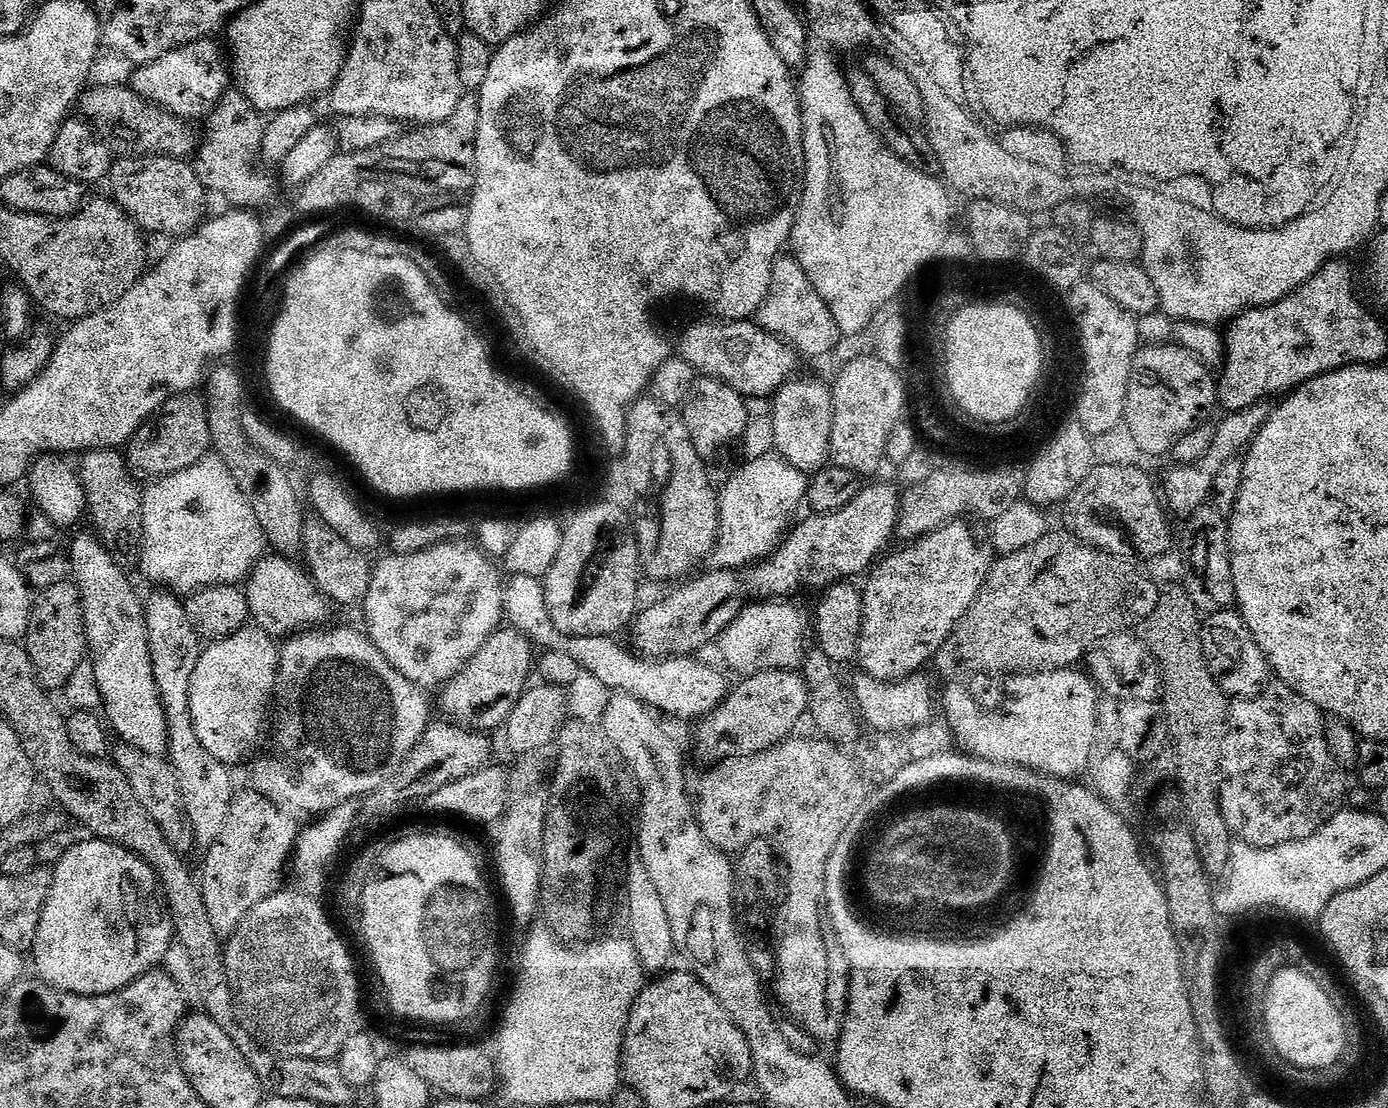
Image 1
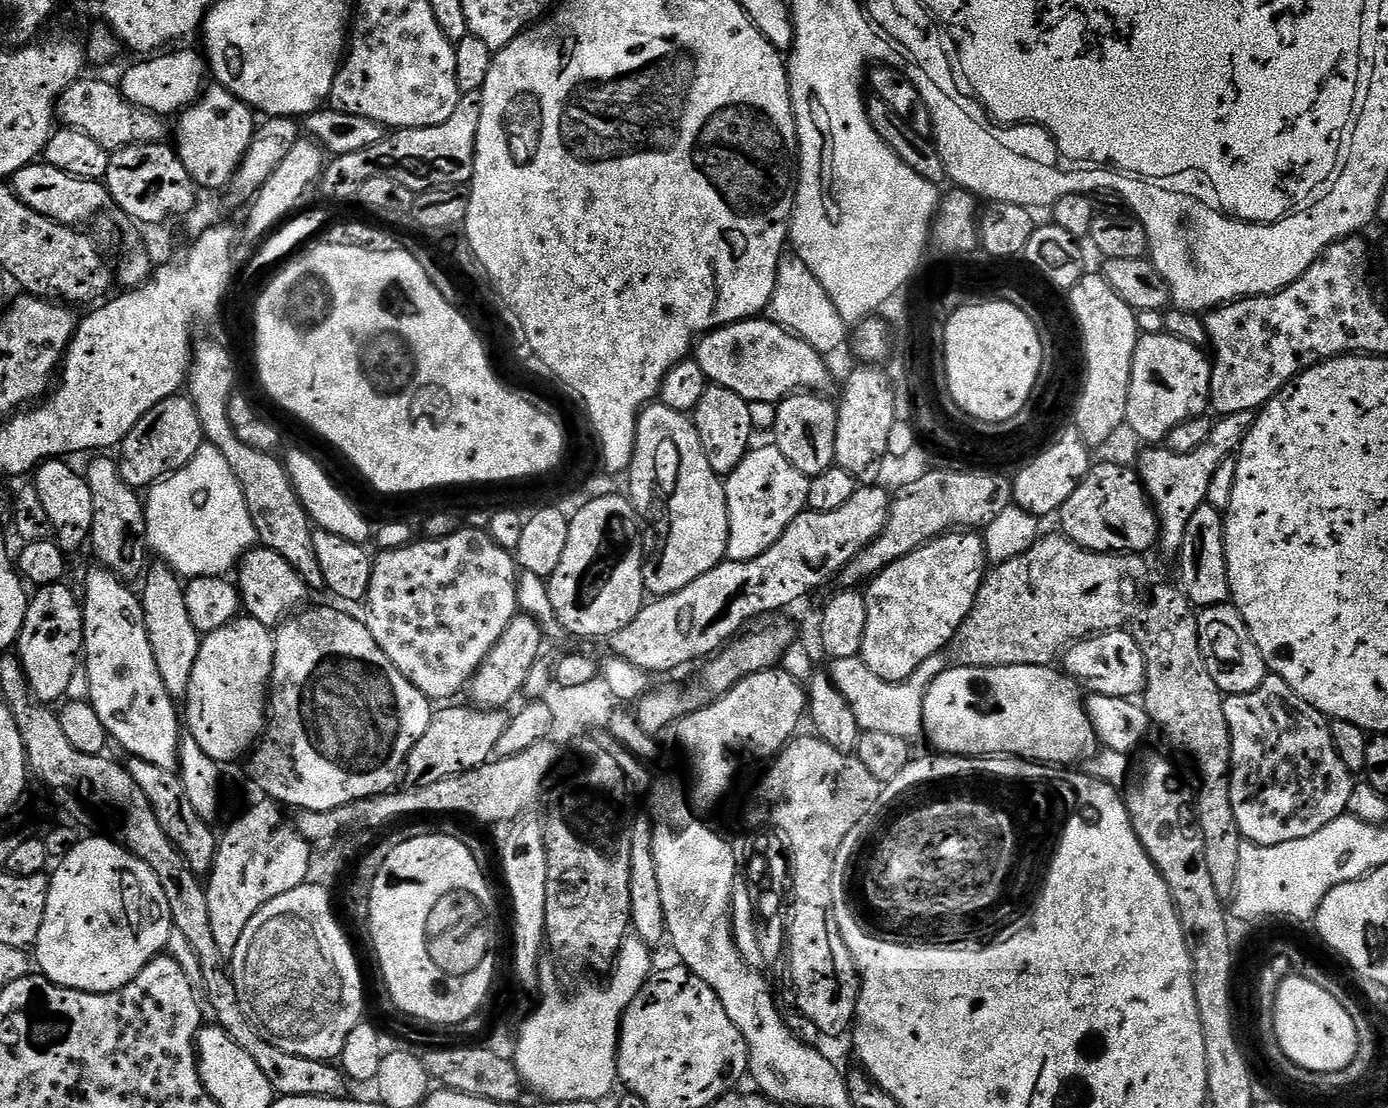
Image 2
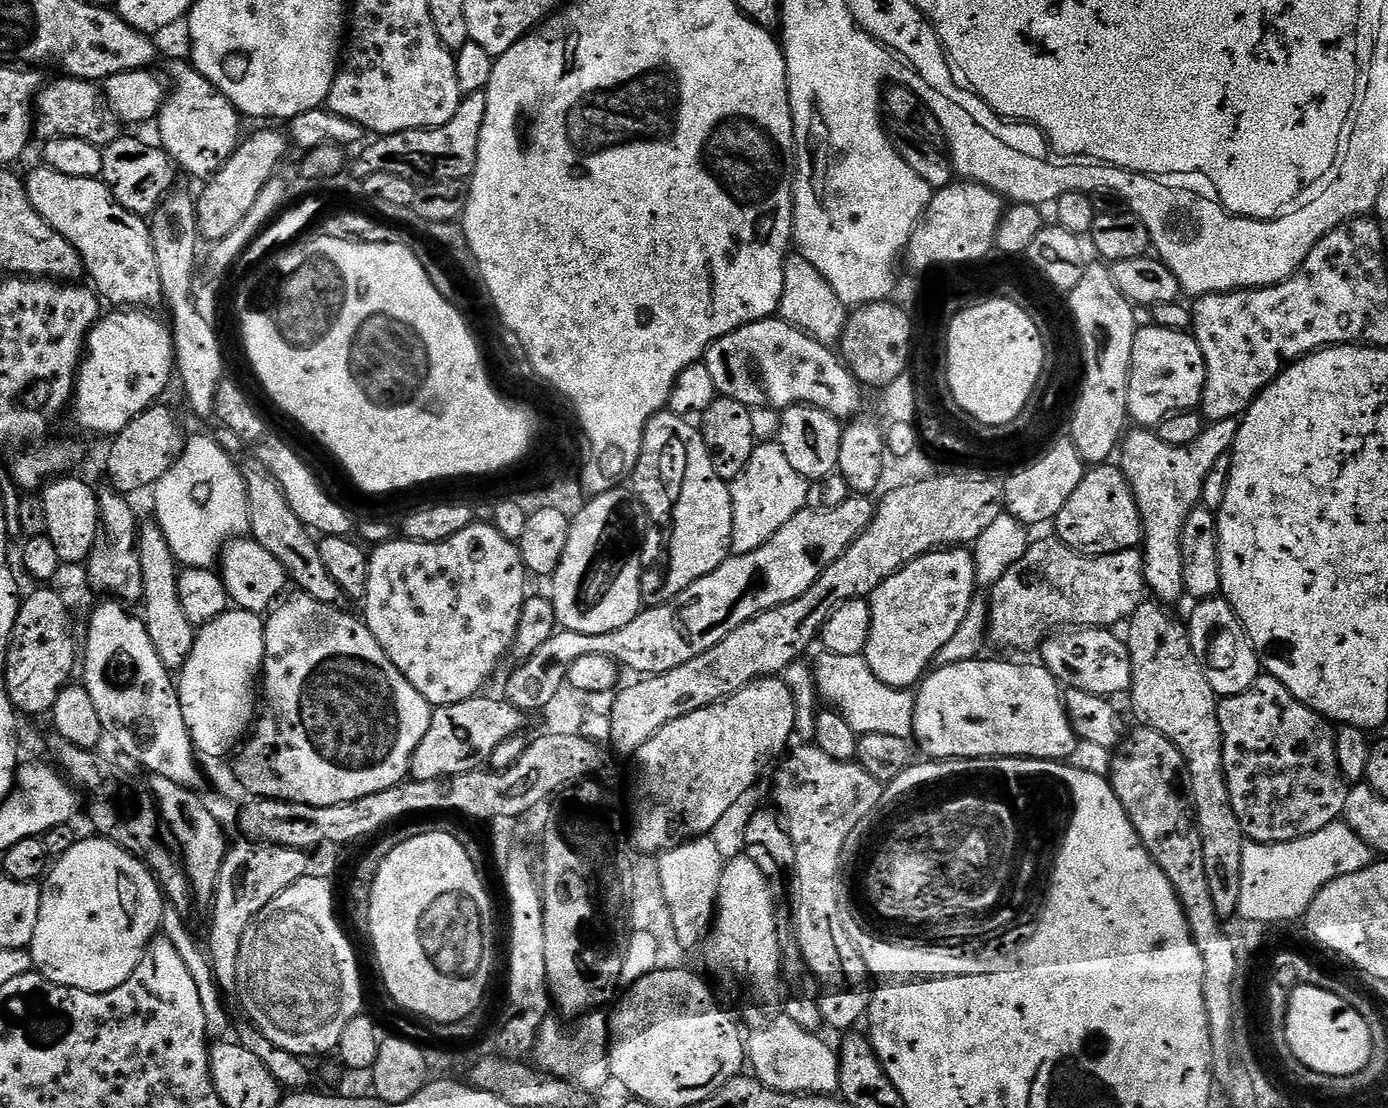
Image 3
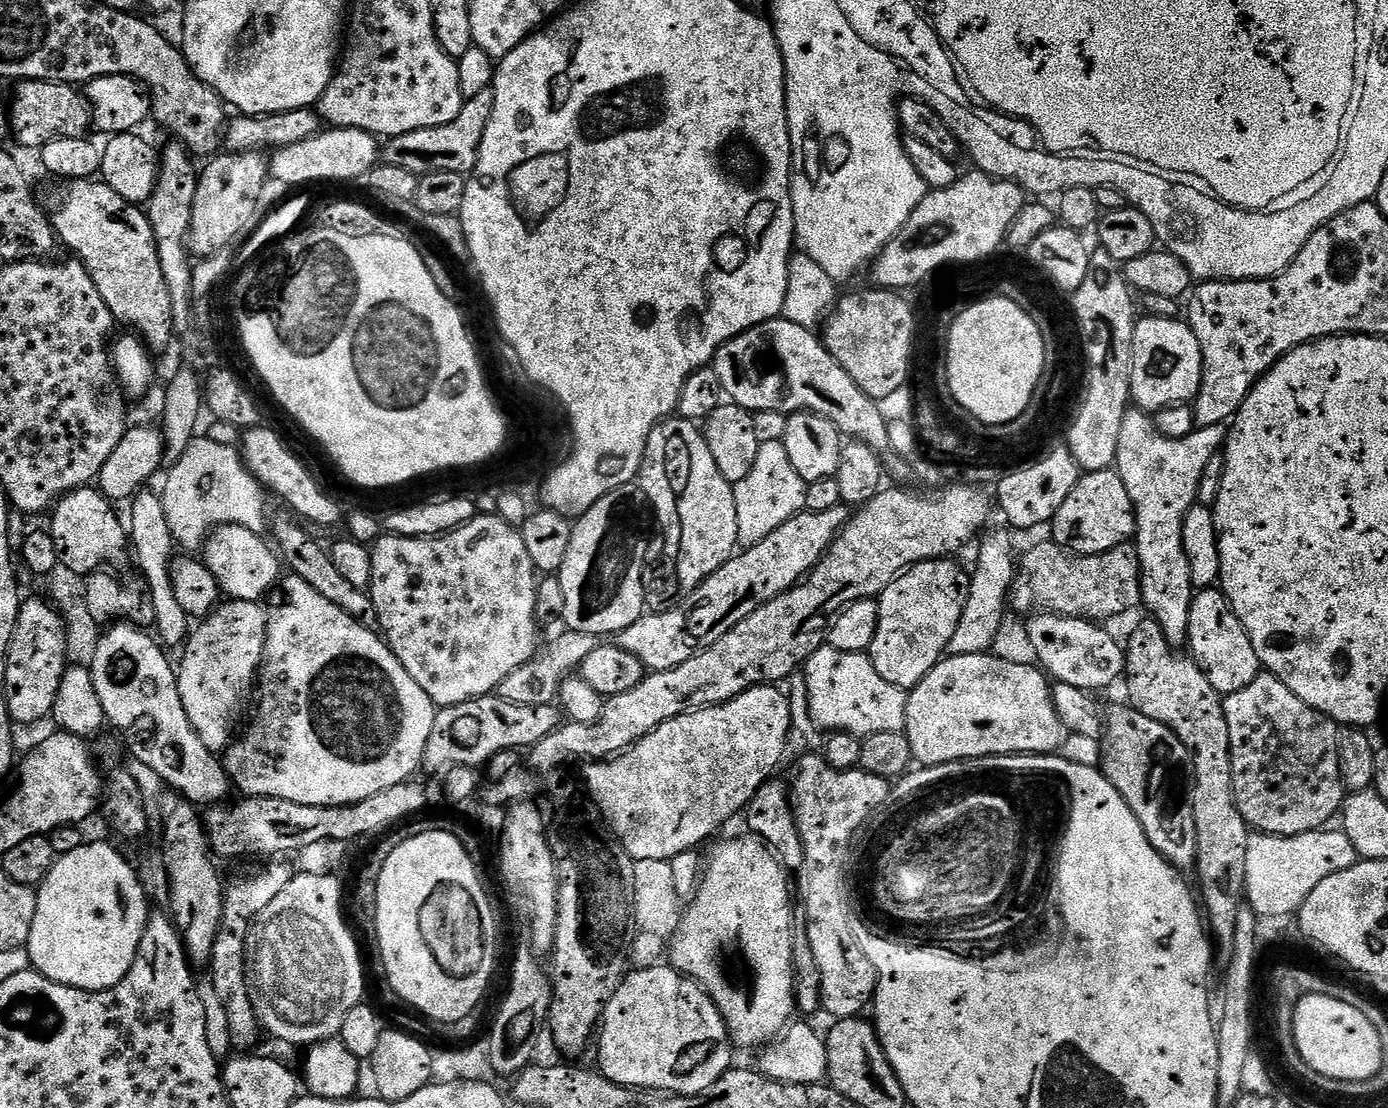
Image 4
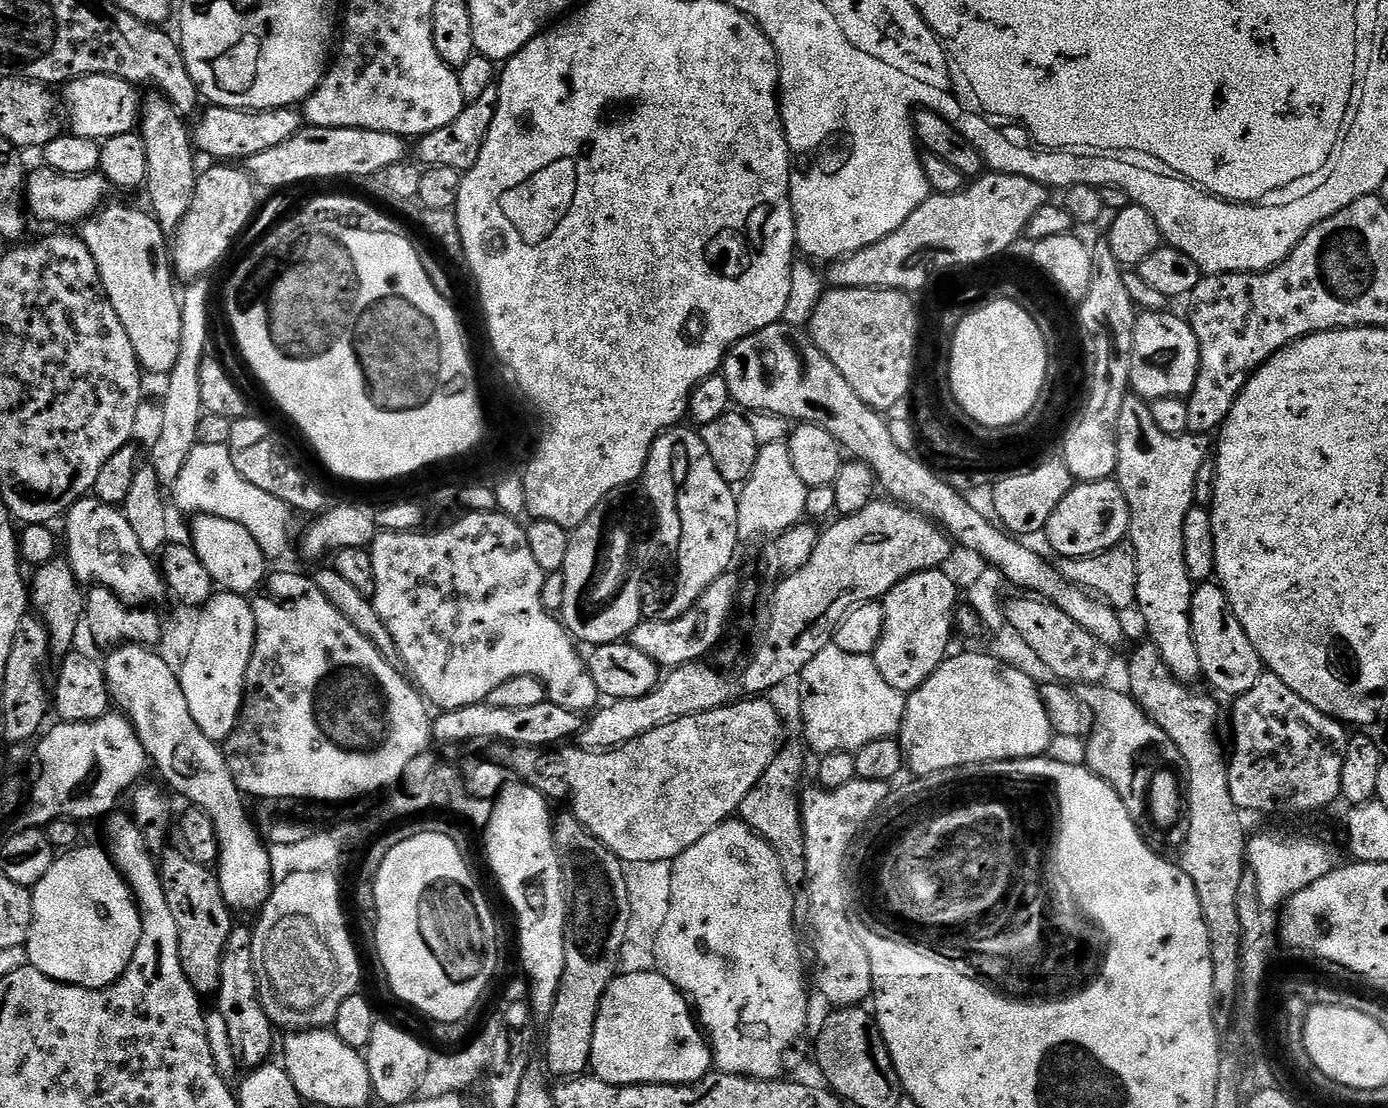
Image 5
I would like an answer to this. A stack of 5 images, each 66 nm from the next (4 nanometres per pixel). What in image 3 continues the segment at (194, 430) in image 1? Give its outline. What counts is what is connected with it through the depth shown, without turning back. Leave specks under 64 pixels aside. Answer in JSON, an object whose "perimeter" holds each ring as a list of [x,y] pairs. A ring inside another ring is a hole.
{"perimeter":[[[157,402],[138,418],[134,418],[111,441],[112,449],[108,452],[107,483],[117,492],[133,494],[143,488],[151,489],[178,462],[184,453],[186,435],[176,412],[167,408],[164,402]]]}

